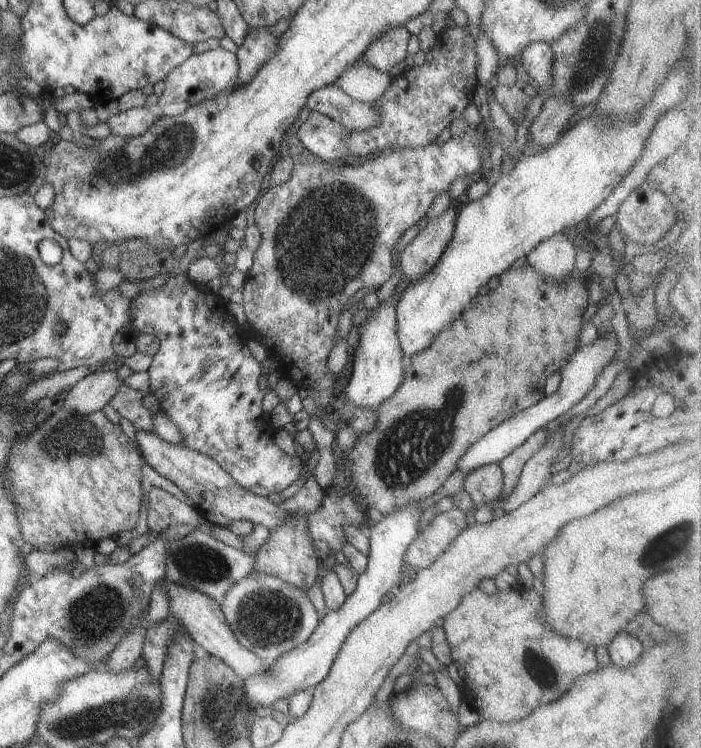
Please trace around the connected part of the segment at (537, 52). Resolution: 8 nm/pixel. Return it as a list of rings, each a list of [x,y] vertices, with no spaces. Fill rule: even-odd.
[[[530,43],[521,56],[522,64],[533,83],[539,88],[548,89],[553,83],[553,48],[548,43]]]

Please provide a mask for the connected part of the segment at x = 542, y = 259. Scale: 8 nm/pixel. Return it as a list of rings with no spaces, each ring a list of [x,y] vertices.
[[[564,233],[553,234],[527,254],[527,261],[542,276],[564,281],[575,275],[576,249]]]

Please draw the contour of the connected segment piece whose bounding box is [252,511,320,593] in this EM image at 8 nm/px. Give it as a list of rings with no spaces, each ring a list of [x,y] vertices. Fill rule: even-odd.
[[[297,511],[291,514],[279,527],[270,531],[270,536],[255,554],[255,565],[252,573],[266,573],[290,584],[307,590],[316,583],[318,578],[318,556],[313,547],[313,538],[309,533],[309,526],[304,511]]]

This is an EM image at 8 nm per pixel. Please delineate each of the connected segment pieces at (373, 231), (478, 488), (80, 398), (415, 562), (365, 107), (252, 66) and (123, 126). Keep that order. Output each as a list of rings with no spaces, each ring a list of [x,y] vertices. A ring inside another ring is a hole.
[[[297,118],[296,124],[290,126],[288,130],[288,144],[290,155],[293,156],[294,168],[292,176],[282,184],[273,185],[265,194],[257,200],[256,208],[254,210],[255,225],[258,226],[261,232],[261,242],[256,252],[253,252],[253,265],[245,276],[245,283],[243,289],[243,303],[247,322],[250,325],[248,328],[254,330],[254,334],[258,336],[258,340],[262,340],[267,350],[269,357],[277,362],[277,366],[282,376],[293,380],[299,388],[312,389],[312,396],[318,400],[321,397],[326,399],[326,404],[332,394],[332,386],[334,383],[334,375],[328,370],[327,360],[335,344],[334,338],[336,337],[336,329],[338,326],[338,317],[342,310],[350,306],[350,297],[360,288],[378,287],[386,280],[388,280],[394,273],[392,266],[392,255],[394,244],[397,240],[410,228],[410,226],[418,223],[423,223],[427,219],[427,210],[430,208],[432,201],[441,193],[448,190],[450,183],[459,177],[471,175],[478,177],[481,175],[480,159],[482,153],[490,154],[490,137],[489,133],[478,132],[478,130],[468,130],[462,134],[461,138],[451,138],[442,146],[437,146],[434,143],[423,146],[422,148],[410,147],[400,148],[392,154],[382,154],[370,162],[366,162],[360,166],[338,166],[338,162],[325,161],[317,156],[314,156],[309,150],[304,148],[302,142],[297,135],[297,130],[302,123],[300,118]]]
[[[488,463],[473,468],[466,474],[463,488],[478,506],[498,500],[503,489],[501,465]]]
[[[116,371],[90,373],[67,390],[63,406],[81,415],[101,411],[120,385]]]
[[[456,508],[437,514],[422,534],[409,544],[404,555],[405,562],[415,568],[416,572],[430,566],[468,526],[466,515]]]
[[[336,83],[316,89],[307,98],[311,112],[319,112],[340,123],[347,131],[365,131],[381,123],[379,108],[374,103],[356,101]]]
[[[270,27],[252,28],[252,34],[246,35],[244,42],[239,46],[239,73],[232,89],[250,82],[258,68],[277,51],[279,38],[269,29]]]
[[[135,107],[126,112],[116,113],[107,120],[107,123],[112,134],[132,138],[144,134],[156,119],[156,114],[151,108]]]

